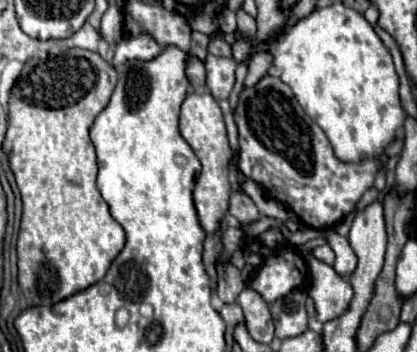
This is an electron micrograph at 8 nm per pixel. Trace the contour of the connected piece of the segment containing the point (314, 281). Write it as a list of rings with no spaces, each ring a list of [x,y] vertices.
[[[307,252],[307,270],[309,270],[309,296],[315,300],[317,318],[321,322],[335,320],[345,314],[353,300],[351,284],[337,276],[335,270],[319,262],[313,252]]]

